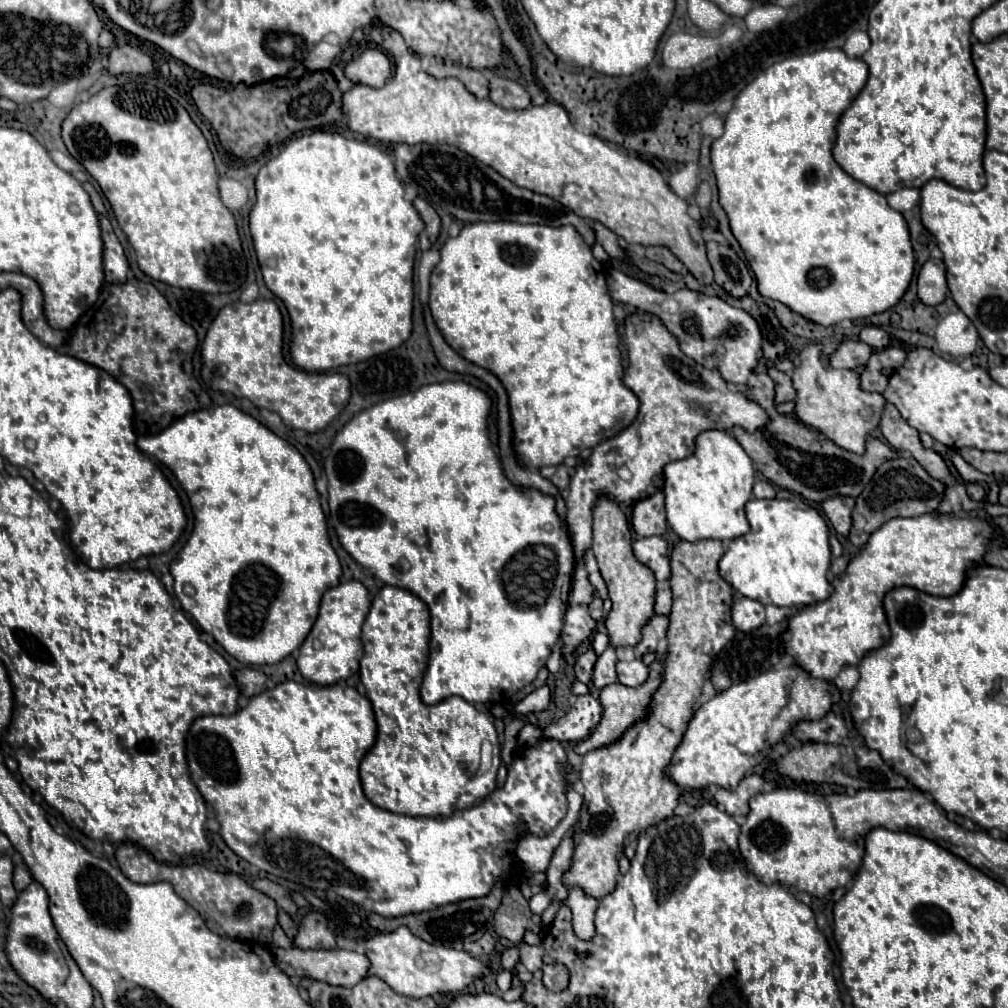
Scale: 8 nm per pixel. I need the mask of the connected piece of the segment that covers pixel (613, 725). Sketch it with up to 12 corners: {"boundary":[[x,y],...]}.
{"boundary":[[661,660],[641,688],[601,690],[603,720],[577,754],[611,744],[645,712],[661,684]]}

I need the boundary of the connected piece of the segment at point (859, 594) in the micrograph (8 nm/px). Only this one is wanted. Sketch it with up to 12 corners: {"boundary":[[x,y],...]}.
{"boundary":[[897,516],[789,618],[811,676],[889,642],[899,586],[955,596],[983,564],[979,518]]}

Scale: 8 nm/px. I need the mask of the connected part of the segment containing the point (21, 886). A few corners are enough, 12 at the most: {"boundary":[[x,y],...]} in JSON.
{"boundary":[[15,866],[13,884],[17,892],[23,892],[31,882],[29,868]]}

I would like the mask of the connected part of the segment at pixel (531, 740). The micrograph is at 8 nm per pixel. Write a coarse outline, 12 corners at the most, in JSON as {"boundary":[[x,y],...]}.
{"boundary":[[525,724],[519,732],[519,744],[533,746],[543,738],[541,730]]}

